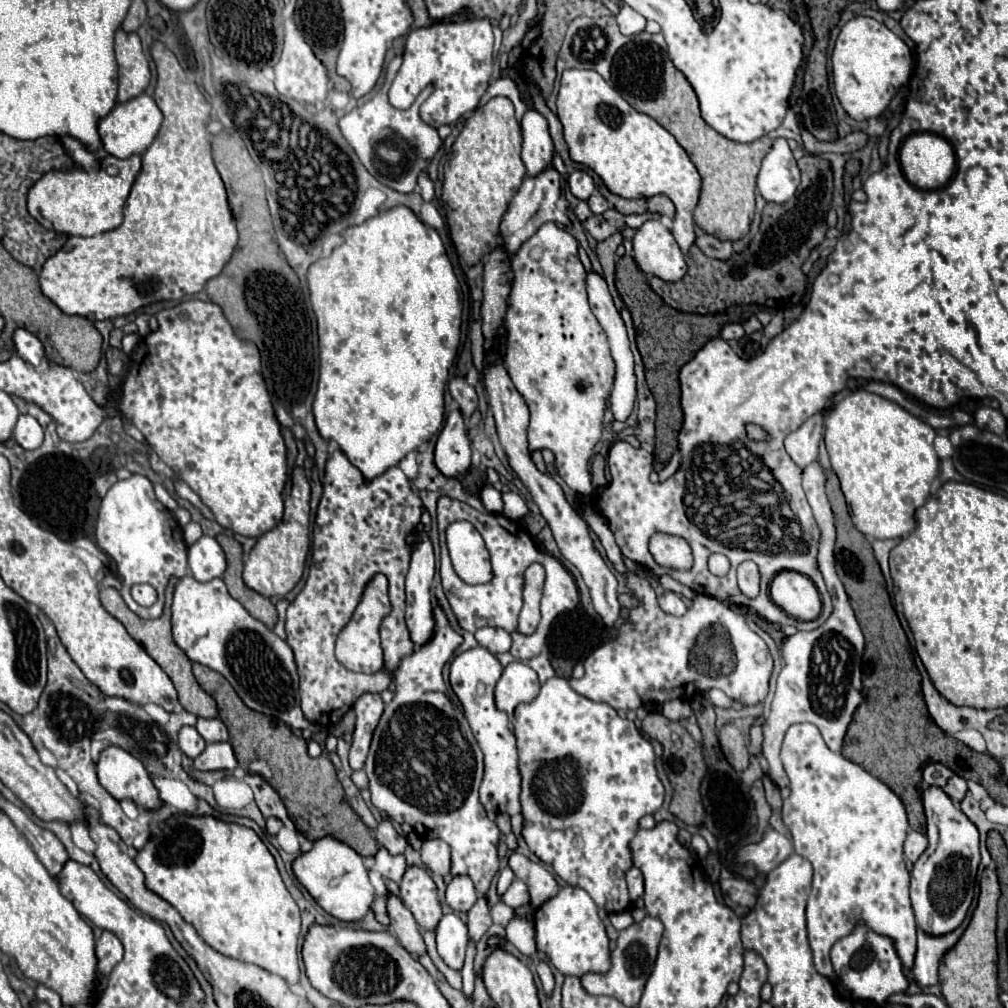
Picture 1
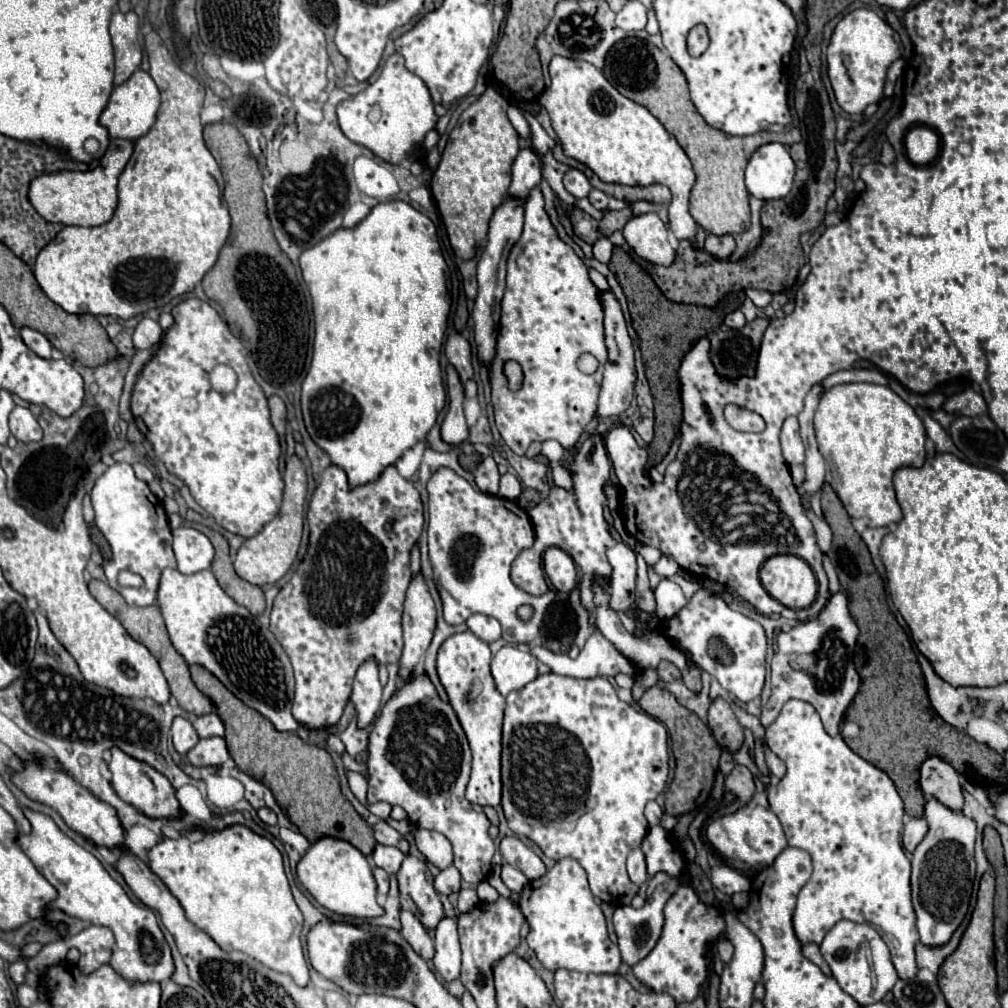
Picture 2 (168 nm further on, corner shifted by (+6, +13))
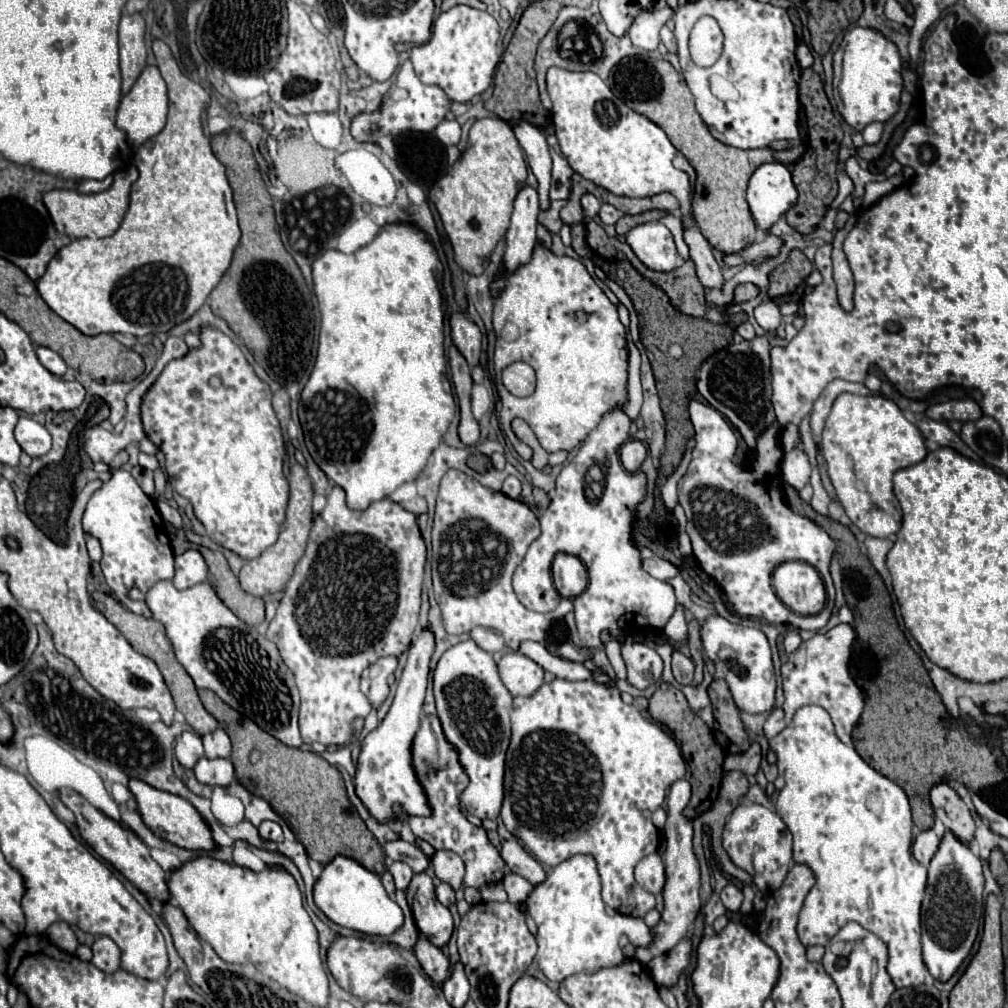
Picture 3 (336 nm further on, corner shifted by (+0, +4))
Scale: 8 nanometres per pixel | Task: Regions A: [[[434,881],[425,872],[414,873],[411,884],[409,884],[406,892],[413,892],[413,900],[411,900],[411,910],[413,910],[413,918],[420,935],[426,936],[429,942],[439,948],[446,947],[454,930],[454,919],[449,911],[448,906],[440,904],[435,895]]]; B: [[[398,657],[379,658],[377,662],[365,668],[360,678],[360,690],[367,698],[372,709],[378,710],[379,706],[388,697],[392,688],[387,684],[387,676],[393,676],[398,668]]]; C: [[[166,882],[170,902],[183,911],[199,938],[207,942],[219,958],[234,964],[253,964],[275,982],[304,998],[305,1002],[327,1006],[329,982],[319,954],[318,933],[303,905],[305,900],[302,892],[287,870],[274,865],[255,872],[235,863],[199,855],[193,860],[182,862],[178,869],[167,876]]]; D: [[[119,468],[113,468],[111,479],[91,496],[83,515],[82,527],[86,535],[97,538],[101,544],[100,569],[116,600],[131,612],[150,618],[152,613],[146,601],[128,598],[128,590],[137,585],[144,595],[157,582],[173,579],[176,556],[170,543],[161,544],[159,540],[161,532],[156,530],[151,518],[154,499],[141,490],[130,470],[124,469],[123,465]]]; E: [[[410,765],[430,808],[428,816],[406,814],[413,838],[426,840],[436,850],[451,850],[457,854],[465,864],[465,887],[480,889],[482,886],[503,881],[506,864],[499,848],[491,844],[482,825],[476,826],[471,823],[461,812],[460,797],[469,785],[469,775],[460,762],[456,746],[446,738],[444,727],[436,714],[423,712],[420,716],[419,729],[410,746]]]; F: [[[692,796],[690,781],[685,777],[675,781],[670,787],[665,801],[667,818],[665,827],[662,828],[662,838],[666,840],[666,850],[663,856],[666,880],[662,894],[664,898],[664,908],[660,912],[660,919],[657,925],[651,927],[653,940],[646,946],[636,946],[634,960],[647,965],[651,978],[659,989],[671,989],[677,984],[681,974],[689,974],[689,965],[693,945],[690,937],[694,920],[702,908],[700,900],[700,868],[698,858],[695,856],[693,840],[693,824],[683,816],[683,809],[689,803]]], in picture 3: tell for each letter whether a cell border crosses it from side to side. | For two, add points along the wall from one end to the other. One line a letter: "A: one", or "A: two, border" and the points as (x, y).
A: one
B: one
C: one
D: one
E: one
F: two, border (689, 936), (683, 937), (671, 949), (653, 957), (646, 964)

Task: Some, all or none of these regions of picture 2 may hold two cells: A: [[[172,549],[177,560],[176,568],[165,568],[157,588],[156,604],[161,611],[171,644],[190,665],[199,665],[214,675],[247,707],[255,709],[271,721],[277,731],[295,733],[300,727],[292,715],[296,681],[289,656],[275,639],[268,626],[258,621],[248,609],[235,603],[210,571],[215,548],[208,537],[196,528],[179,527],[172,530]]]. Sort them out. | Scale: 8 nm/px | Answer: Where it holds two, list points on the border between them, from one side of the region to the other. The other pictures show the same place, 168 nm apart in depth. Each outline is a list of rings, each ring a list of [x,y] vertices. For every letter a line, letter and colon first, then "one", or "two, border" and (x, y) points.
A: two, border (175, 568), (184, 574), (209, 569)

